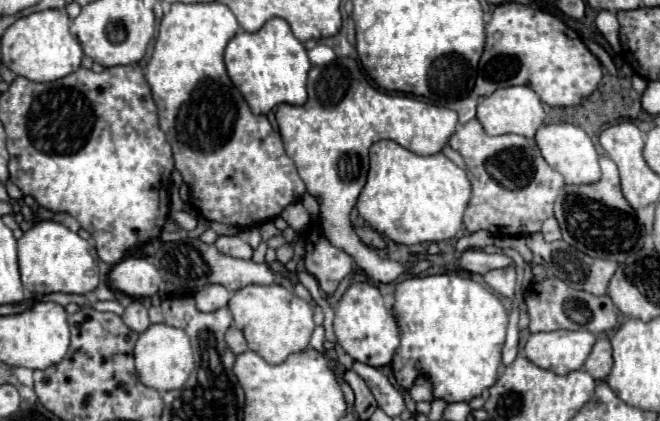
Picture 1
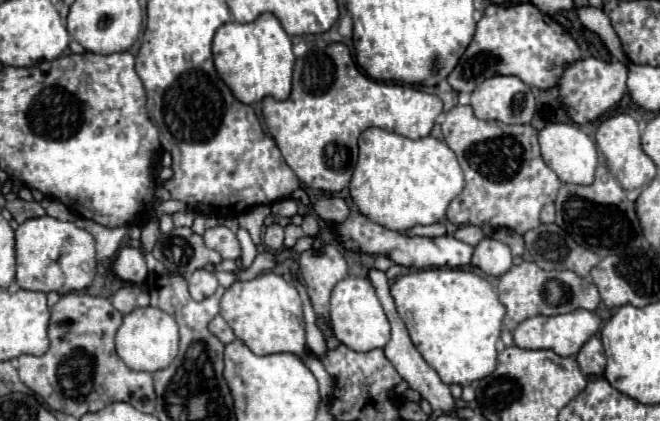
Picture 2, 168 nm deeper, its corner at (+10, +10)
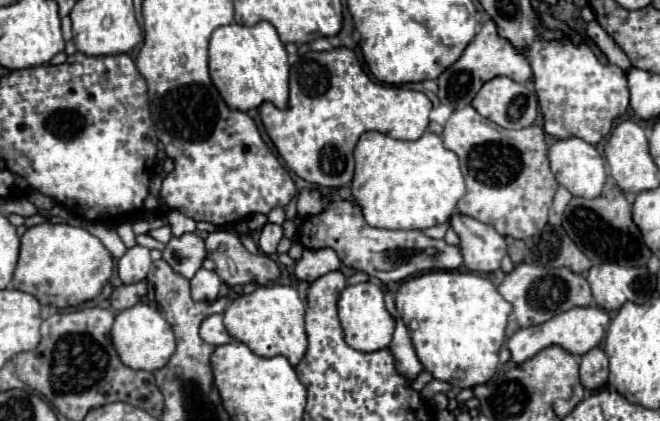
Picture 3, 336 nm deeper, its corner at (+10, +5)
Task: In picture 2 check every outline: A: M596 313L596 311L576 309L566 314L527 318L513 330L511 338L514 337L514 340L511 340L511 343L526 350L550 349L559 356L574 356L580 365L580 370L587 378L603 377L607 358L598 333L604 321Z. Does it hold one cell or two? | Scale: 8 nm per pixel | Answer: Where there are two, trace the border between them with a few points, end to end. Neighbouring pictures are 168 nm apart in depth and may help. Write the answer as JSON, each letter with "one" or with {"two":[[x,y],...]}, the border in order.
{"A":{"two":[[597,334],[592,335],[581,346],[575,356]]}}

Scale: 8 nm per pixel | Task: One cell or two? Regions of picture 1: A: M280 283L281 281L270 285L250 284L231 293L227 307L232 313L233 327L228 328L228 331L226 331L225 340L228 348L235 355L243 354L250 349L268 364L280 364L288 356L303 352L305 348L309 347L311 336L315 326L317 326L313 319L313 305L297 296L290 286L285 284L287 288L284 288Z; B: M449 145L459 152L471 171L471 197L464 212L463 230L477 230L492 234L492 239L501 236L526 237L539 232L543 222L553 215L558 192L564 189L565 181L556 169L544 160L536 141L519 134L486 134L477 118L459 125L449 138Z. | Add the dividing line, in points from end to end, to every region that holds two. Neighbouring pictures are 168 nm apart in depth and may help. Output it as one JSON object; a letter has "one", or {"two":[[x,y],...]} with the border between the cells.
{"A":{"two":[[233,327],[235,326],[243,334],[248,349]]},"B":"one"}

